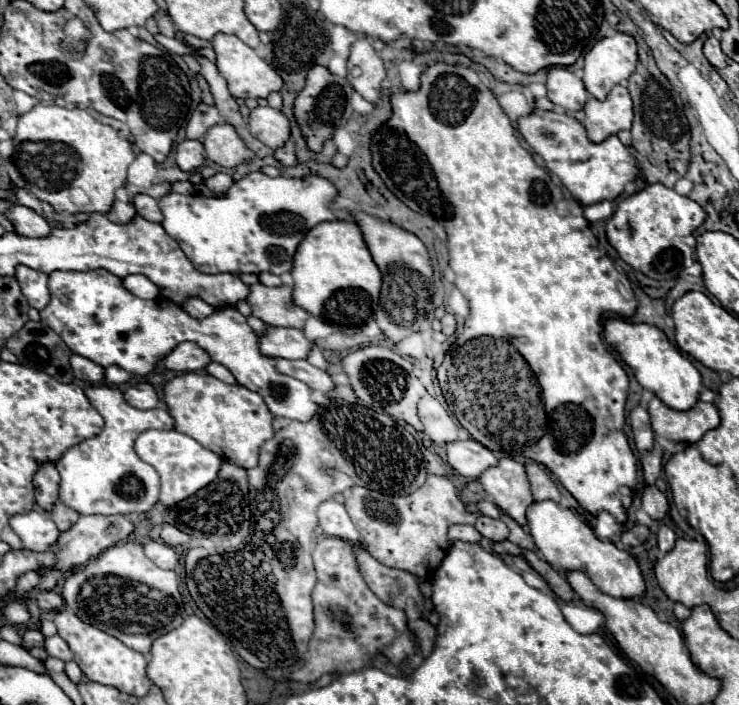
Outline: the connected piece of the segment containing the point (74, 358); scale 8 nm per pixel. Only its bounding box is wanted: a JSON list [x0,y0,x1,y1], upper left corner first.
[71,355,103,383]

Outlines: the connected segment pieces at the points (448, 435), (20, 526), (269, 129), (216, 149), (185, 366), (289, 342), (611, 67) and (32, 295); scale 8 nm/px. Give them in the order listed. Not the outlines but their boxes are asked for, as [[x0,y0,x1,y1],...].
[[419,395,459,447],[11,504,57,551],[249,107,291,149],[203,123,255,167],[159,343,211,371],[261,327,313,359],[583,33,637,101],[15,265,49,309]]

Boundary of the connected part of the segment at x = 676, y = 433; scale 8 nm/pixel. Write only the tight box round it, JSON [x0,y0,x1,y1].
[647,397,721,443]

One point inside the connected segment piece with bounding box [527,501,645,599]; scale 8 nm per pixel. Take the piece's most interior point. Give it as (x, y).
(568, 543)

